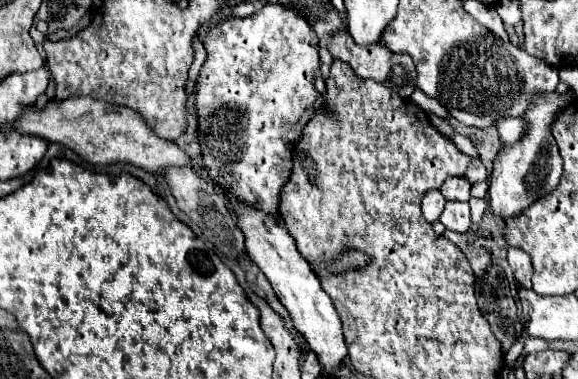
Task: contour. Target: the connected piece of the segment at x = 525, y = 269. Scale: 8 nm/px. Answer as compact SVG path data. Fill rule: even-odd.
M509 248L507 254L509 266L513 268L513 274L519 282L521 288L531 288L531 276L533 276L533 264L531 264L531 256L519 248Z

